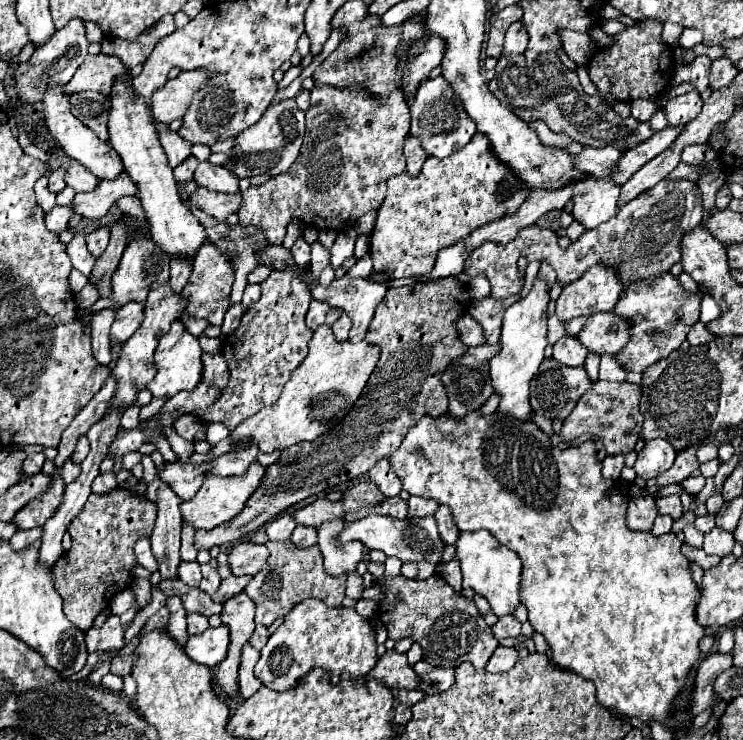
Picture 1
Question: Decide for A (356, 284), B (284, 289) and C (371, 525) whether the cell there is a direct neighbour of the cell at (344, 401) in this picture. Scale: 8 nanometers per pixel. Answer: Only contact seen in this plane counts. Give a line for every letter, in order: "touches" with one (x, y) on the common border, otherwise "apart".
A: touches (354, 342)
B: touches (282, 388)
C: apart

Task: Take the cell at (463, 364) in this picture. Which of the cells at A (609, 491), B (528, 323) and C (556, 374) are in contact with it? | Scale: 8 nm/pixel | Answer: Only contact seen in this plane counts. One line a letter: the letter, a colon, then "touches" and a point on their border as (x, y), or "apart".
A: touches (461, 417)
B: touches (488, 368)
C: apart

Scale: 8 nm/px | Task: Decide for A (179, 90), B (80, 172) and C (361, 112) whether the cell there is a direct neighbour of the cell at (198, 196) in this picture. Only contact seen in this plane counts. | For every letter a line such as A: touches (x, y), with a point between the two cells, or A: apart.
A: apart
B: apart
C: touches (240, 202)

